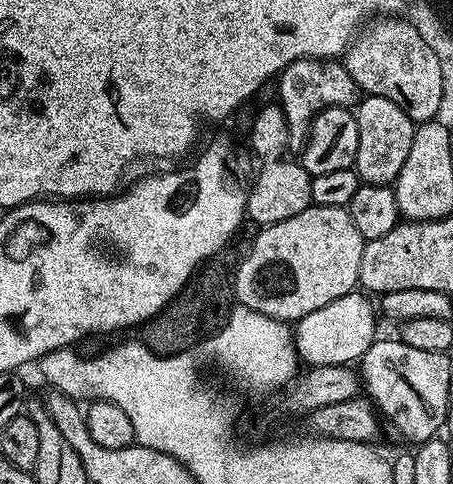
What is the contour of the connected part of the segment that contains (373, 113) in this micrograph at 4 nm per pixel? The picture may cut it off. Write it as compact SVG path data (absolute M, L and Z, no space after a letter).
M365 95L356 104L355 114L359 125L359 153L355 170L362 184L374 183L377 187L396 184L399 173L403 169L403 161L407 161L407 153L411 153L411 141L415 124L395 101L387 101L387 97Z

